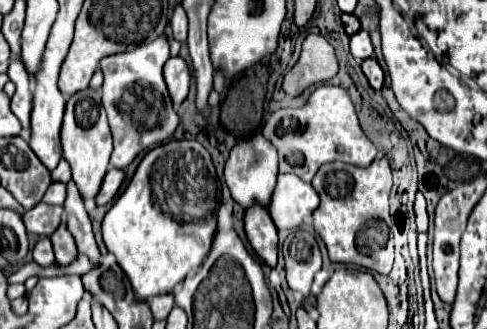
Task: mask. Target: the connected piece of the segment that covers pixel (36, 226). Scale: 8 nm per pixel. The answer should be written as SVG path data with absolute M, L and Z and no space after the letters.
M37 203L33 209L23 213L23 223L25 223L27 233L49 237L59 227L61 215L63 215L63 207Z

